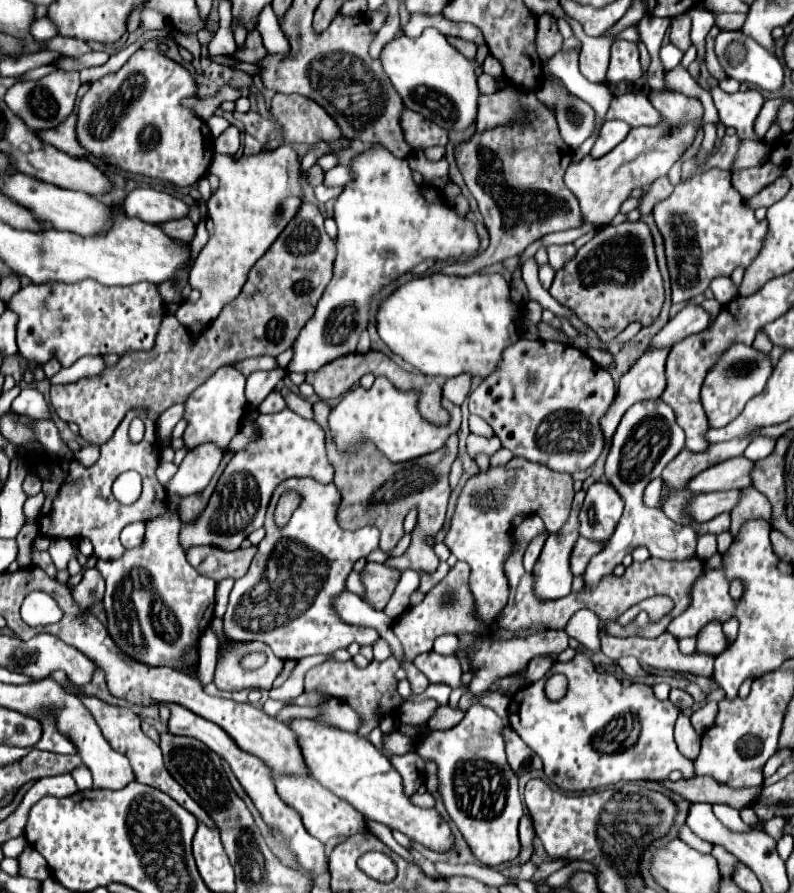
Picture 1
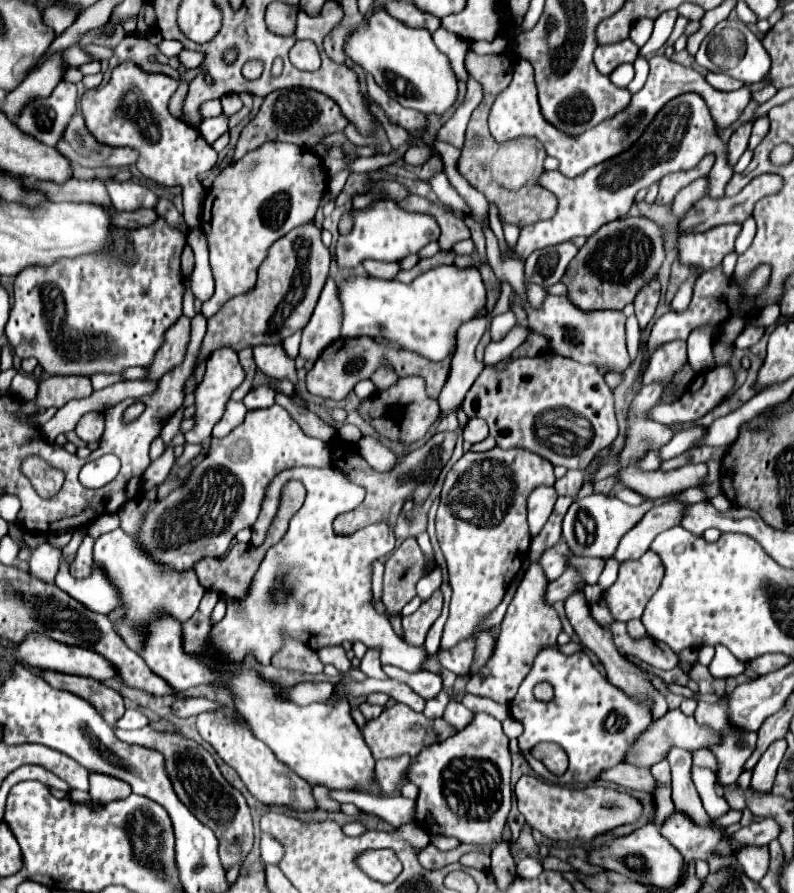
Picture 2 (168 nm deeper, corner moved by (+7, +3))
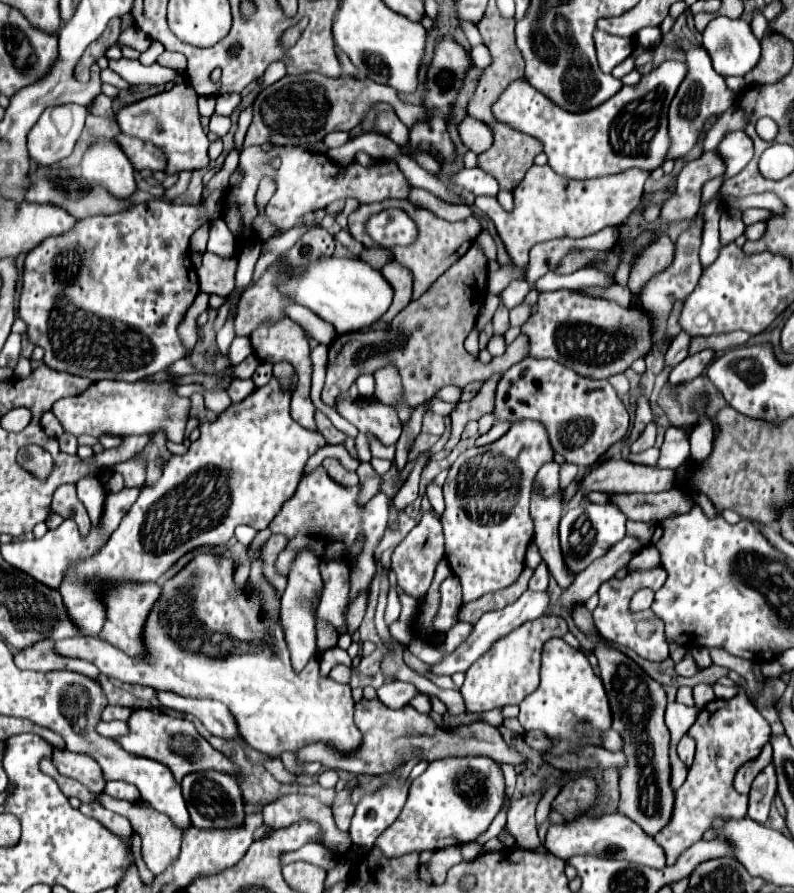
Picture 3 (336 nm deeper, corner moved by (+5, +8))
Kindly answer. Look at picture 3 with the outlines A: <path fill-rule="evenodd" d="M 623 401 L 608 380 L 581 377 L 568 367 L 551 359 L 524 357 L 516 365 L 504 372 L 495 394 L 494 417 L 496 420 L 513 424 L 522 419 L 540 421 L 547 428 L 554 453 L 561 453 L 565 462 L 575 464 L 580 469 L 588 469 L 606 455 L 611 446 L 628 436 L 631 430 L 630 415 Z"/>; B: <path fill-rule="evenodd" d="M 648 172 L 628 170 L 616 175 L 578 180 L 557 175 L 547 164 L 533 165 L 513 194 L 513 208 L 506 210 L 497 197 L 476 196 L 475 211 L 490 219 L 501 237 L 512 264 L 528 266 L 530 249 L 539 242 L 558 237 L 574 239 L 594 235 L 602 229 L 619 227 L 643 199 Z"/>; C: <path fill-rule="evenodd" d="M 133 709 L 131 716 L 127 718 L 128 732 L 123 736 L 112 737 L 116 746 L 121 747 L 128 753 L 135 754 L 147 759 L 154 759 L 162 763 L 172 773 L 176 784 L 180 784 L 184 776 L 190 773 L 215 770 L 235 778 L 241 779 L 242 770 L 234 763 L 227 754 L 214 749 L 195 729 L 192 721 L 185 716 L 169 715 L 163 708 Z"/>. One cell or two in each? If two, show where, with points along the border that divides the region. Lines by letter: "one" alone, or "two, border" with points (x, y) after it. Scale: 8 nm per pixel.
A: one
B: one
C: one

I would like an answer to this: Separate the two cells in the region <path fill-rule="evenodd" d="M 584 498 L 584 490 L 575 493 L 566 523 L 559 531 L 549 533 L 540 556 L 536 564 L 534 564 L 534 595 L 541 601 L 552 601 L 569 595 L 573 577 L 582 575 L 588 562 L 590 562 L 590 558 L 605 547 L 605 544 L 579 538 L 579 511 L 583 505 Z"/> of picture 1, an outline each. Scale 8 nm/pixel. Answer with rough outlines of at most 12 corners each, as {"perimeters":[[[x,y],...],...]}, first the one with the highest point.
{"perimeters":[[[584,490],[575,493],[566,523],[549,533],[534,564],[541,601],[571,593],[569,559],[579,538]],[[576,539],[569,559],[573,577],[582,575],[590,558],[605,544]]]}

